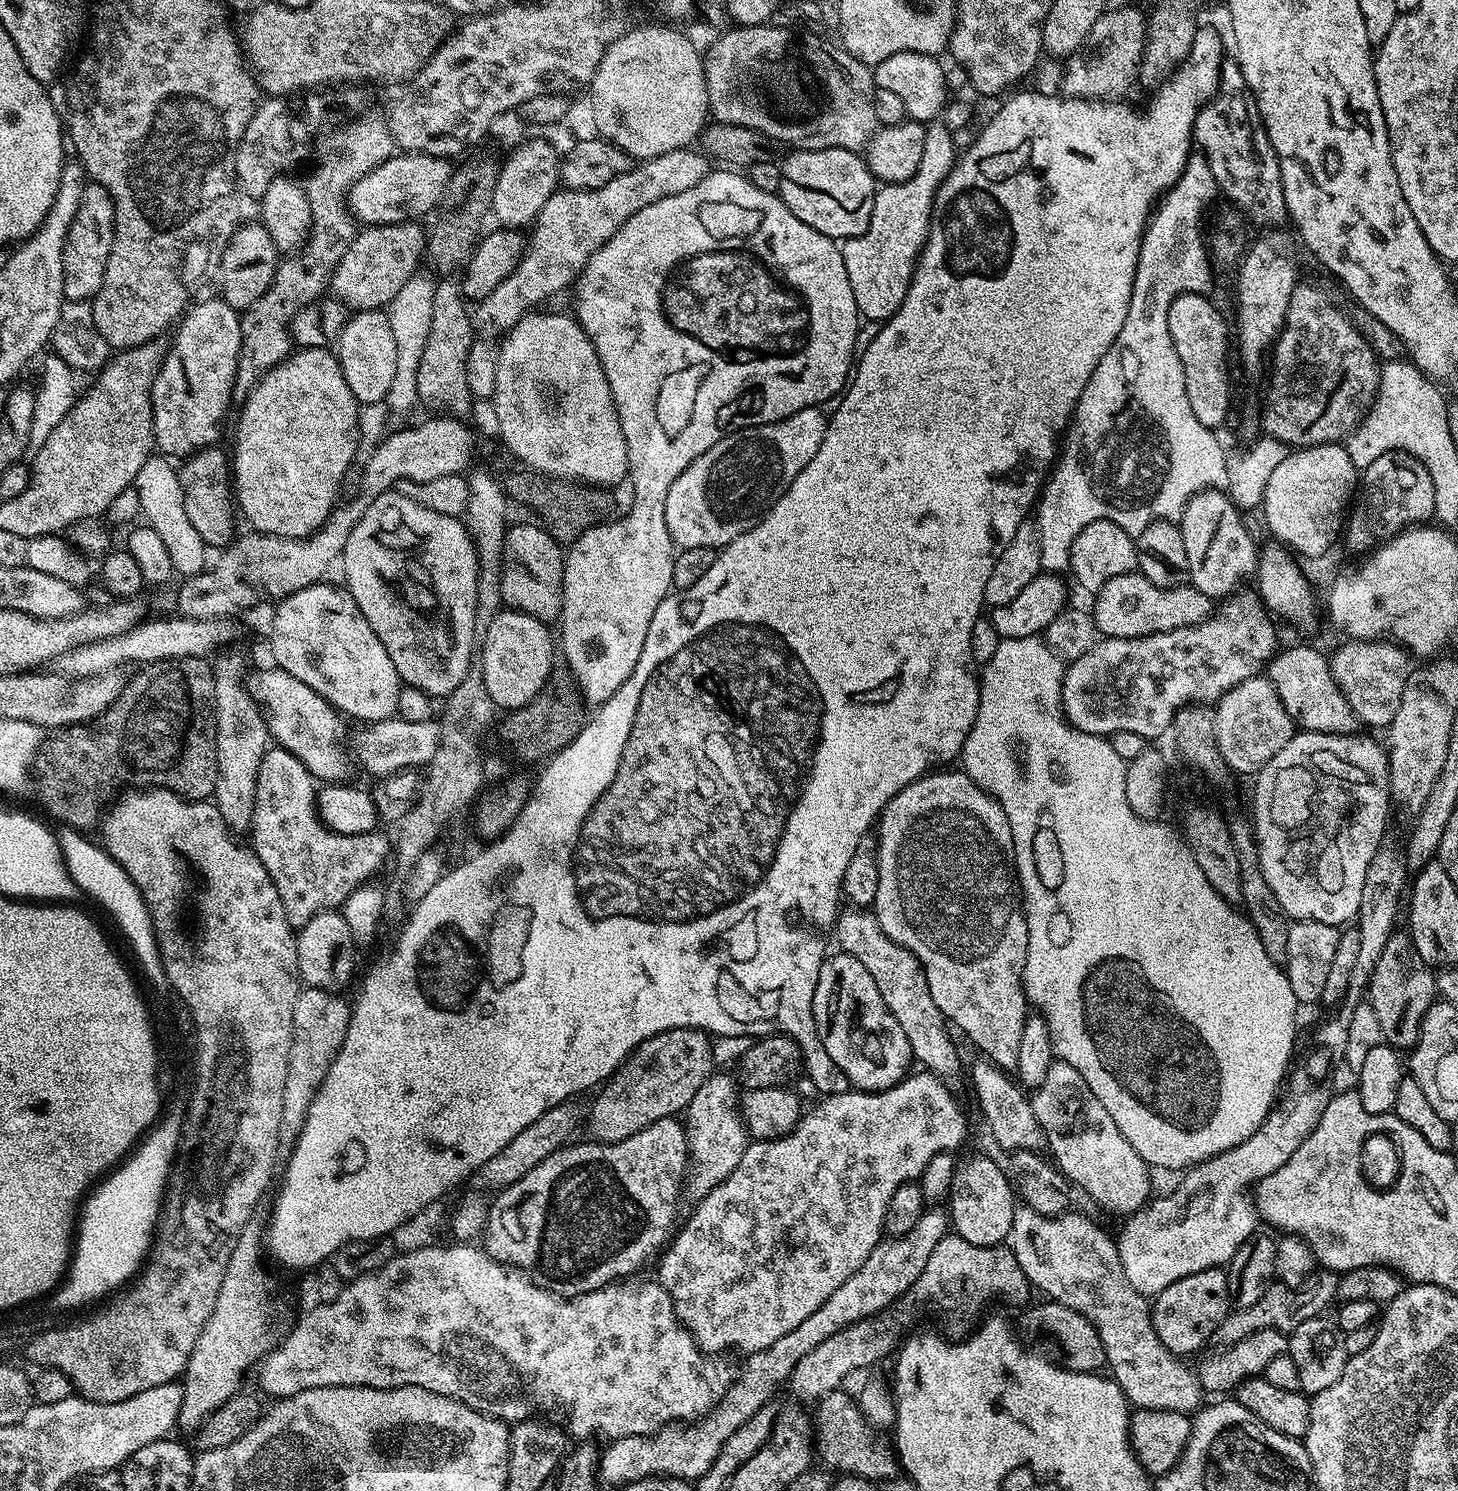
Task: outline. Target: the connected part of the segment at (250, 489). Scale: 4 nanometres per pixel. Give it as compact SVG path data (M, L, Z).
M300 348L293 351L287 360L281 362L274 370L267 372L257 380L250 394L239 405L240 421L236 424L236 456L231 457L232 475L234 477L234 500L238 505L241 517L249 520L251 527L258 532L278 534L282 538L298 538L312 536L327 522L333 508L337 507L340 496L340 483L346 468L356 459L356 447L360 444L359 410L361 405L356 403L354 394L350 394L350 386L346 386L346 378L342 374L340 361L336 359L335 351L323 348Z

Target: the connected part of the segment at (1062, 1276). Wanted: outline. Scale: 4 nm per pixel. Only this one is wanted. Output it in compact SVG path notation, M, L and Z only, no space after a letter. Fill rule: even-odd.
M1020 1206L1015 1209L1013 1214L1013 1226L1009 1230L1006 1239L1007 1247L1012 1249L1014 1258L1018 1258L1018 1266L1022 1266L1022 1270L1026 1274L1029 1285L1033 1289L1041 1288L1045 1292L1047 1299L1054 1304L1061 1304L1070 1310L1078 1310L1078 1314L1082 1314L1088 1321L1092 1323L1098 1330L1098 1334L1102 1338L1104 1346L1104 1358L1106 1361L1107 1371L1110 1373L1111 1379L1115 1380L1117 1386L1124 1392L1124 1397L1128 1399L1129 1405L1133 1409L1149 1408L1150 1410L1174 1410L1175 1412L1186 1412L1189 1414L1195 1413L1197 1409L1205 1403L1206 1391L1200 1384L1200 1377L1191 1368L1188 1369L1183 1359L1168 1349L1162 1342L1162 1338L1158 1338L1158 1334L1154 1330L1154 1322L1152 1321L1152 1309L1150 1307L1149 1297L1143 1296L1132 1285L1130 1278L1126 1276L1126 1270L1122 1266L1122 1260L1119 1258L1119 1246L1114 1239L1113 1233L1110 1234L1104 1228L1099 1228L1094 1221L1088 1216L1083 1216L1080 1212L1069 1210L1063 1212L1061 1216L1043 1216L1038 1214L1038 1210L1027 1206Z

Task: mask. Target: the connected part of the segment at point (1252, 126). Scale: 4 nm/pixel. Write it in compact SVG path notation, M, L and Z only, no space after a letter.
M1228 58L1225 59L1223 66L1220 68L1220 90L1216 93L1215 96L1212 97L1211 100L1208 101L1207 104L1201 108L1200 113L1196 115L1196 127L1194 129L1194 140L1198 145L1199 151L1206 157L1208 160L1208 165L1210 166L1210 170L1214 174L1214 178L1216 179L1216 187L1219 189L1221 193L1224 192L1229 196L1230 199L1233 200L1234 203L1237 204L1238 207L1241 208L1242 211L1245 212L1246 215L1249 216L1250 219L1253 220L1256 224L1268 224L1264 226L1272 226L1275 220L1285 221L1288 217L1288 207L1286 206L1286 202L1284 201L1284 191L1282 190L1282 174L1280 173L1280 163L1278 162L1278 158L1276 157L1276 151L1274 150L1274 146L1270 142L1270 138L1266 134L1266 130L1264 129L1264 124L1260 120L1260 111L1256 109L1256 102L1252 98L1252 92L1246 86L1246 78L1242 76L1242 70L1240 69L1239 64L1236 63L1235 59Z

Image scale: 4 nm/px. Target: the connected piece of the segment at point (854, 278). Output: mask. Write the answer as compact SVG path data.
M931 121L927 126L926 144L923 146L922 160L915 175L904 183L887 184L879 187L875 196L874 210L870 214L870 226L861 236L851 236L840 244L842 262L846 262L846 278L850 278L850 290L854 290L854 302L865 321L886 322L902 306L910 290L912 276L924 243L928 240L928 231L932 225L932 206L940 188L958 159L955 133L947 127L945 121Z

